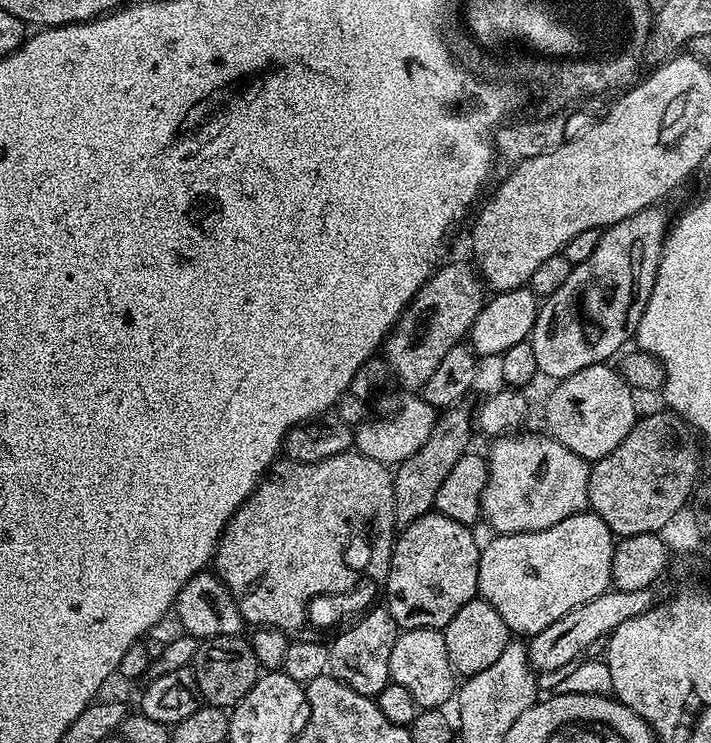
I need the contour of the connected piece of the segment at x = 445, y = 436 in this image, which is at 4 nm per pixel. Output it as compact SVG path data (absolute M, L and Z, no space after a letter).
M465 405L453 406L445 409L436 420L434 430L423 444L418 454L410 454L410 458L395 465L392 485L396 499L396 522L403 526L422 518L427 512L433 511L436 506L436 495L442 487L446 474L454 470L454 462L462 458L470 444L470 414Z

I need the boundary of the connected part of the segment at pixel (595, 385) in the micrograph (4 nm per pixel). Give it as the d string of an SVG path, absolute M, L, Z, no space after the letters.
M611 363L586 366L586 370L578 370L578 374L570 374L553 388L556 389L549 394L548 401L544 404L544 420L548 423L547 435L553 436L555 440L562 442L562 446L566 446L566 450L574 450L574 454L578 454L589 462L606 458L606 454L610 454L610 450L614 450L614 446L618 446L622 438L630 434L630 430L638 419L637 393Z

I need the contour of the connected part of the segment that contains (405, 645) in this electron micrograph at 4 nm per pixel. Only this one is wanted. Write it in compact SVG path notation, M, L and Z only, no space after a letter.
M410 628L401 631L394 642L394 651L390 653L390 680L393 685L408 691L408 696L417 705L417 709L445 707L448 699L453 699L458 688L456 671L450 666L450 654L446 654L446 638L439 628Z

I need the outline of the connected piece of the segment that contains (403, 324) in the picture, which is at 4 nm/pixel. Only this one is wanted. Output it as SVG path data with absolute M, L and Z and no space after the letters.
M456 260L453 264L448 263L441 263L440 267L436 269L436 273L416 291L416 297L408 303L404 313L397 320L396 327L388 335L386 341L388 367L391 375L397 376L404 388L423 389L424 384L430 378L430 374L434 374L434 370L438 370L438 365L442 363L442 358L446 358L447 352L471 333L478 314L484 309L486 285L479 271L469 261L469 265L464 260Z

